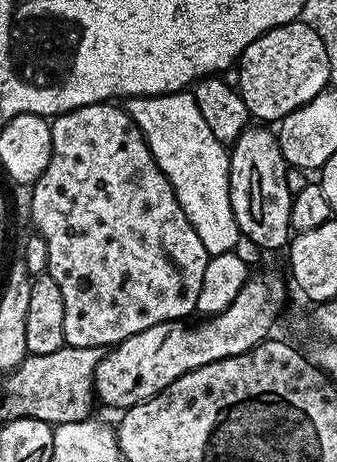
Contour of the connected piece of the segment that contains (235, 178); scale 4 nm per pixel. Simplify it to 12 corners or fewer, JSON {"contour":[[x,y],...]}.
{"contour":[[248,125],[230,147],[240,235],[282,251],[293,231],[276,131]]}

